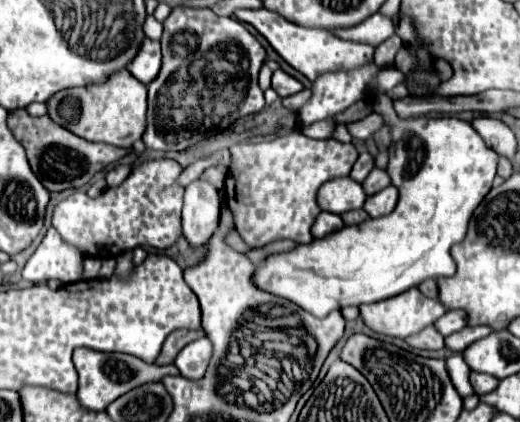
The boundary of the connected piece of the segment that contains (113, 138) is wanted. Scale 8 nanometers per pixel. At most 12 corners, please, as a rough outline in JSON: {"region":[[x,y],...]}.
{"region":[[127,69],[75,87],[71,133],[131,149],[145,133],[147,87]]}

